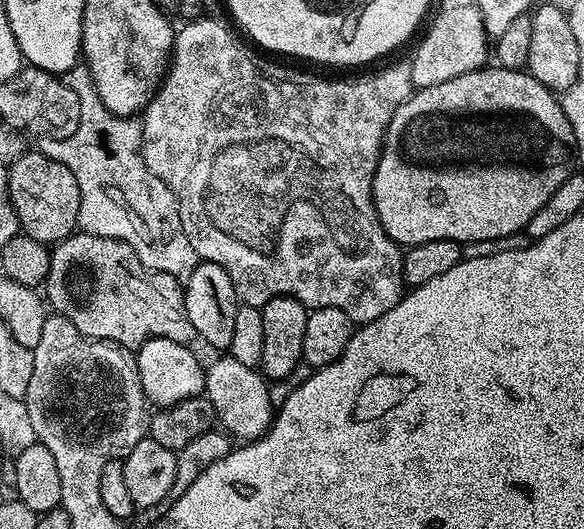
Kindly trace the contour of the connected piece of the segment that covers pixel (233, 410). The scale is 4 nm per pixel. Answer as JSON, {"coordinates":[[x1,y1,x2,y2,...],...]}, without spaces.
{"coordinates":[[220,355,217,361,207,362,204,370,204,393,214,403,216,420,223,432,237,442,257,441,272,426,274,408,268,394,269,382,263,373,238,363,238,359]]}

